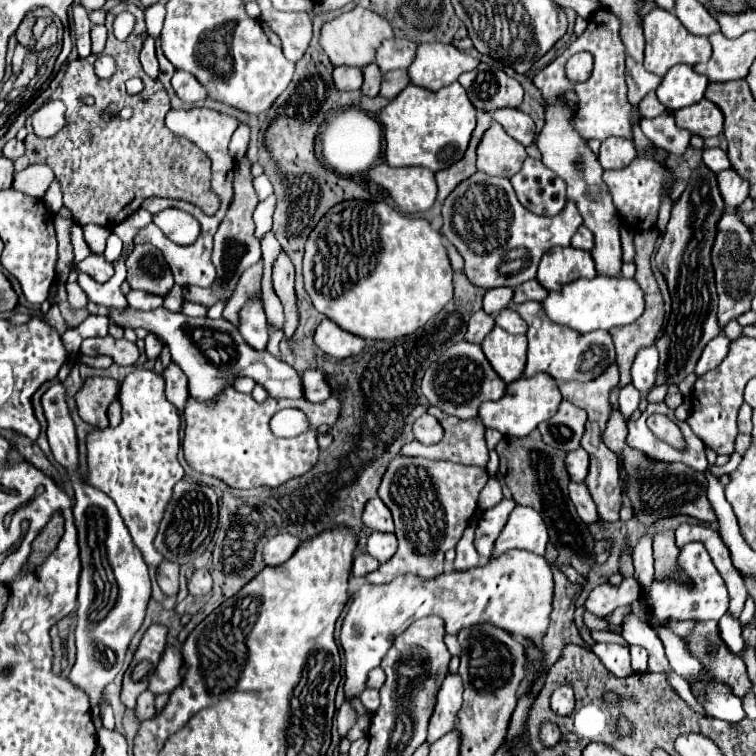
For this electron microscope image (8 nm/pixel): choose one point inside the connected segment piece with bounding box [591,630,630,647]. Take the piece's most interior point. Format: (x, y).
(598, 636)

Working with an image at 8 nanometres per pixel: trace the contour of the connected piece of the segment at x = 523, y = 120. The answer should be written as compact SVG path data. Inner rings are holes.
M504 109L504 111L496 111L494 119L504 127L504 131L510 137L514 137L524 147L528 147L534 141L536 127L534 127L534 121L526 113L518 109Z

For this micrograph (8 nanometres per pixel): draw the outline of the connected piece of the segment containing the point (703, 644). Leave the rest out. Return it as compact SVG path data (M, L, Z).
M698 623L686 641L690 651L716 679L728 683L738 697L746 693L746 689L752 685L746 675L746 665L722 643L718 635L718 623Z

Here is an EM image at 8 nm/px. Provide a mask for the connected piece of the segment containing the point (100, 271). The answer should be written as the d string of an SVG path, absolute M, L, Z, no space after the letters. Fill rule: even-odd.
M92 253L92 255L88 255L84 261L76 263L76 267L78 267L82 273L88 273L88 275L90 275L92 279L96 279L98 283L106 283L106 281L112 277L112 273L114 273L112 263L108 263L108 261L104 259L104 255L96 255L96 253Z

